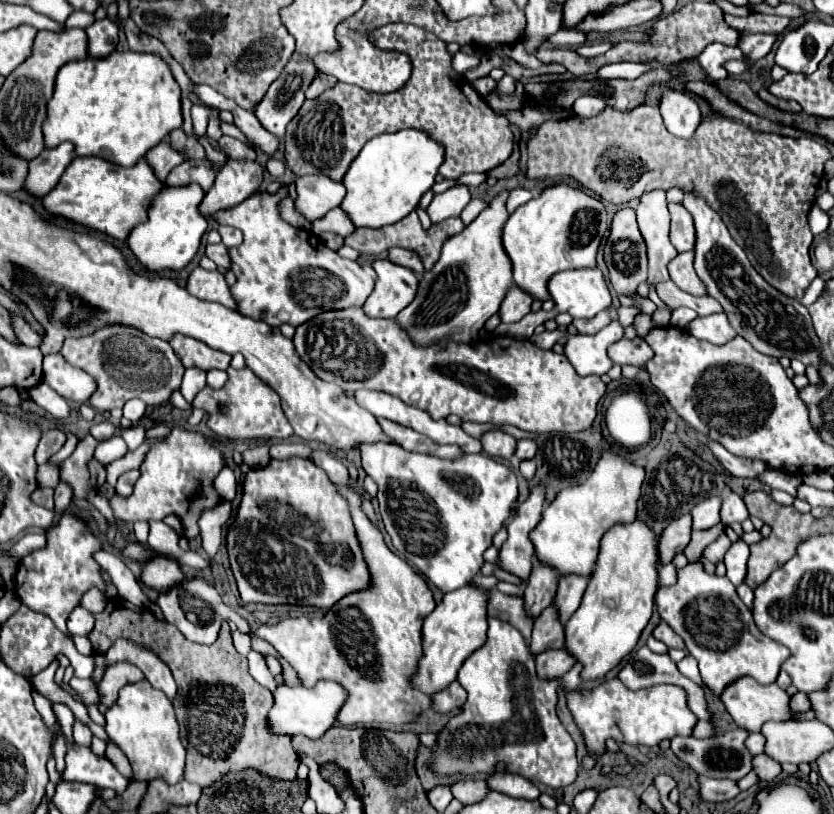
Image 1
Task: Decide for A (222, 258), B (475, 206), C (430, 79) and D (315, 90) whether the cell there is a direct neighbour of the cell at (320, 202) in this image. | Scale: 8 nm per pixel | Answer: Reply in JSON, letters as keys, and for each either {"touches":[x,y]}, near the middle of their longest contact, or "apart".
{"A":"apart","B":"apart","C":{"touches":[320,173]},"D":"apart"}

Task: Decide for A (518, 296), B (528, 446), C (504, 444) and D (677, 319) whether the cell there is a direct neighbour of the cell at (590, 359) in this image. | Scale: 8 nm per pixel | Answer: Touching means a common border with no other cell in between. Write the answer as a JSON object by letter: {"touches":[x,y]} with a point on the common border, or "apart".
{"A":"apart","B":"apart","C":"apart","D":"apart"}

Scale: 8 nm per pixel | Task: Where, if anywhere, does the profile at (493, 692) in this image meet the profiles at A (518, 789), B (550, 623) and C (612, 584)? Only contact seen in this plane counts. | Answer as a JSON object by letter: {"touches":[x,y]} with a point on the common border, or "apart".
{"A":{"touches":[510,772]},"B":{"touches":[530,650]},"C":{"touches":[582,670]}}

